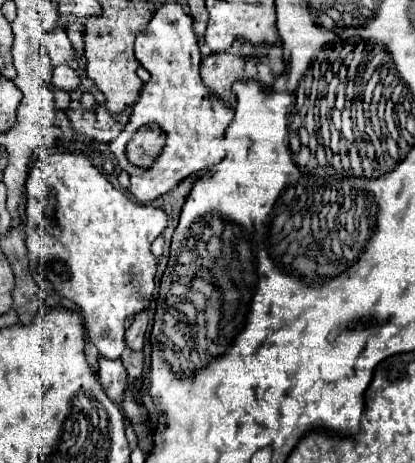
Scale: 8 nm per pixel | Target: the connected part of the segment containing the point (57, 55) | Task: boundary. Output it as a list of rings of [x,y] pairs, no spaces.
[[[56,27],[56,29],[52,29],[52,31],[44,37],[42,47],[44,47],[46,57],[50,57],[50,61],[52,61],[54,67],[60,65],[60,63],[68,63],[70,67],[78,69],[80,61],[78,61],[76,55],[74,55],[72,43],[70,43],[70,39],[68,39],[64,27]]]

